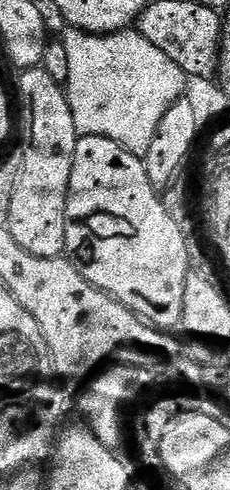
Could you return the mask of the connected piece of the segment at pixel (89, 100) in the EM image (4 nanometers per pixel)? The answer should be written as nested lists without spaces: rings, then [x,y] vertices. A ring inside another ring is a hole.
[[[66,28],[63,31],[63,34],[60,35],[60,41],[65,51],[68,52],[68,78],[64,89],[68,104],[72,108],[72,120],[76,120],[76,132],[80,136],[104,136],[108,140],[120,144],[120,148],[132,152],[137,158],[145,159],[148,148],[152,148],[152,140],[156,140],[156,132],[160,128],[160,120],[164,120],[164,116],[168,113],[168,108],[172,108],[172,104],[183,101],[185,94],[182,93],[186,90],[188,75],[182,71],[180,64],[172,64],[170,57],[164,56],[164,52],[160,52],[160,48],[156,48],[156,44],[151,44],[149,40],[144,40],[144,36],[139,34],[137,29],[121,30],[115,34],[89,34],[86,30],[73,28]]]

